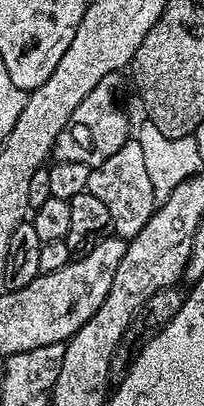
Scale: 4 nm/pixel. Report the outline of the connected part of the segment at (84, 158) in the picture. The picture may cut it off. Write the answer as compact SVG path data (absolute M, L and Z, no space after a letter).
M114 73L98 80L94 92L90 92L90 96L86 96L86 100L82 100L82 104L74 108L74 116L70 116L66 128L62 128L62 132L58 132L56 137L51 153L55 161L100 166L110 160L110 156L114 156L114 152L118 152L122 144L130 141L128 118L124 115L123 108L116 103L116 89L120 86L120 77L119 73Z

